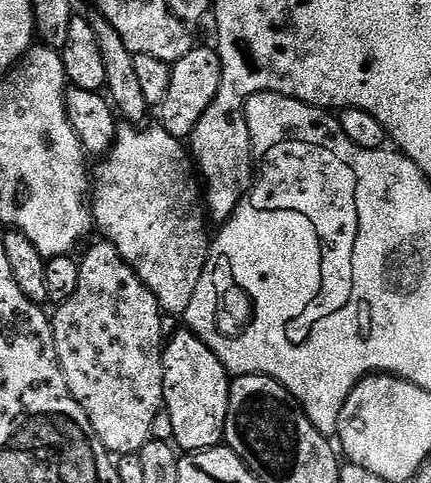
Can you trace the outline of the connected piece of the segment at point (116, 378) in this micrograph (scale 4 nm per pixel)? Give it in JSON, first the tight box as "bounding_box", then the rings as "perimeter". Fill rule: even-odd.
{"bounding_box":[52,241,164,457],"perimeter":[[[98,241],[95,247],[88,248],[86,256],[81,256],[78,268],[80,285],[76,293],[72,293],[68,301],[57,304],[55,311],[58,312],[52,315],[58,364],[70,396],[82,406],[95,437],[106,446],[107,451],[118,457],[136,455],[151,439],[156,413],[164,409],[164,338],[161,335],[164,312],[144,281],[140,281],[140,277],[110,243]]]}

